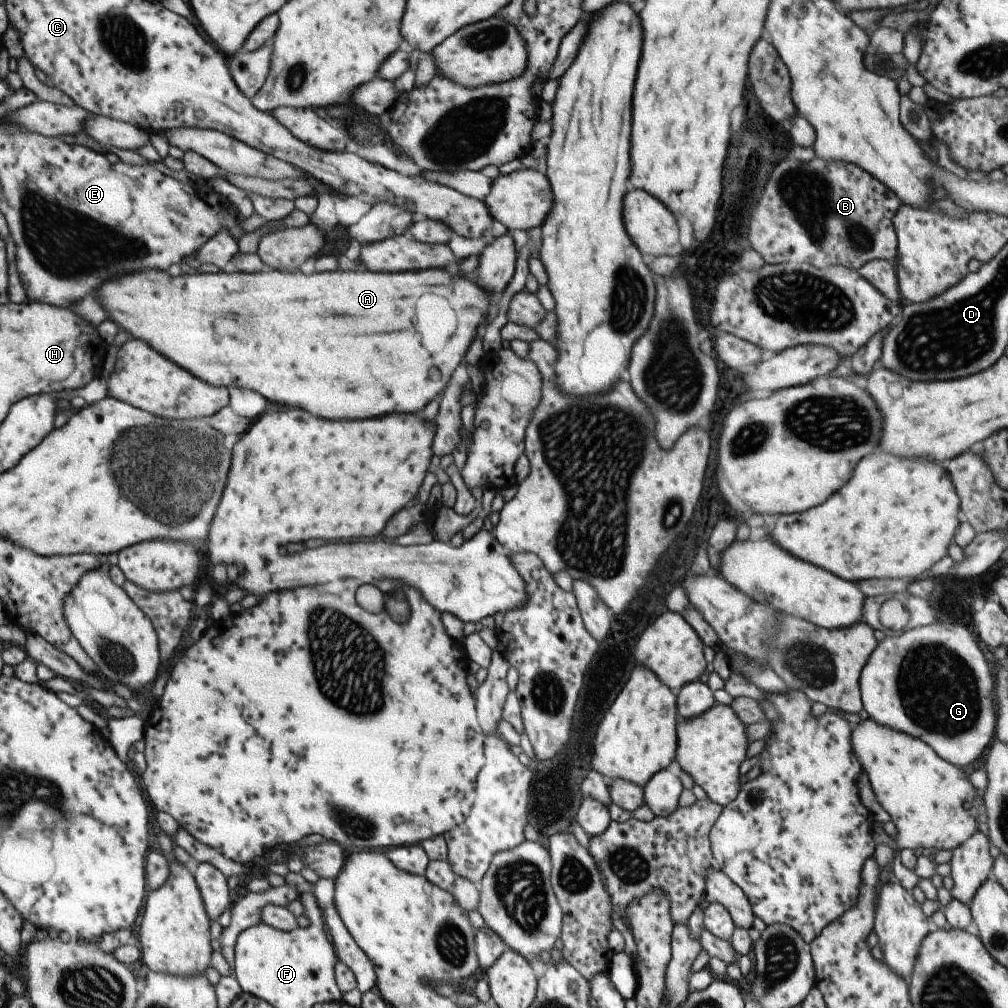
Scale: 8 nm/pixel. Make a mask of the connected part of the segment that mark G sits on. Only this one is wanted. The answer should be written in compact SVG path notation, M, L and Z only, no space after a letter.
M935 622L901 632L899 636L885 637L876 643L861 668L858 686L862 708L869 720L919 738L953 766L969 766L981 758L993 740L995 700L990 662L979 641L973 640L973 635L963 626Z

